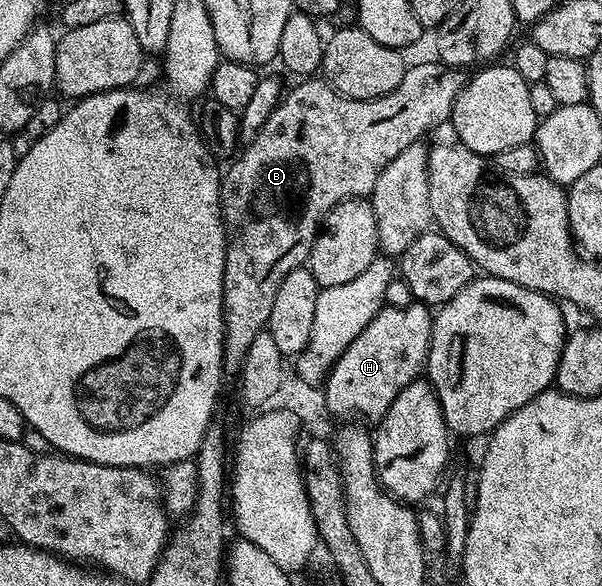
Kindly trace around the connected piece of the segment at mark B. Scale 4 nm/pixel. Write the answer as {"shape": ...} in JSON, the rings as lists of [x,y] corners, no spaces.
{"shape":[[[441,61],[433,62],[418,63],[415,67],[414,64],[407,66],[404,81],[400,81],[400,85],[396,85],[396,89],[392,89],[392,93],[375,99],[349,99],[318,77],[306,77],[295,82],[298,84],[291,91],[289,88],[283,94],[272,117],[268,117],[268,121],[264,121],[262,128],[249,140],[250,144],[247,145],[246,152],[244,152],[244,147],[241,154],[227,166],[231,167],[227,171],[225,168],[224,174],[221,176],[222,224],[226,226],[226,264],[224,265],[224,285],[222,286],[222,321],[224,324],[222,369],[227,376],[237,376],[241,372],[242,362],[248,357],[248,349],[252,349],[252,341],[256,341],[256,337],[260,337],[260,333],[269,328],[272,317],[272,301],[276,301],[276,289],[280,289],[280,281],[284,281],[284,277],[288,277],[288,273],[292,273],[309,260],[310,250],[326,221],[327,213],[346,199],[360,199],[369,196],[373,186],[376,185],[376,179],[394,157],[399,156],[408,145],[421,140],[425,131],[430,131],[433,127],[440,126],[442,122],[445,124],[449,120],[456,97],[462,92],[464,86],[464,75],[461,70],[448,67]]]}

